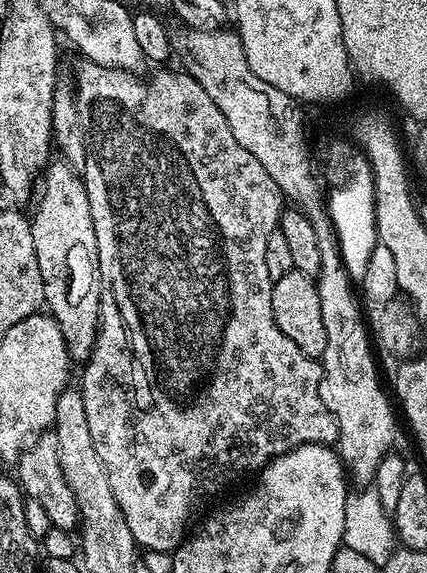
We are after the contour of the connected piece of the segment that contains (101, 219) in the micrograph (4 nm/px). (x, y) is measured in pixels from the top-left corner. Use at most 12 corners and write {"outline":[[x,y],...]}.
{"outline":[[82,59],[147,410],[82,390],[136,547],[338,443],[273,320],[283,189],[192,74]]}

